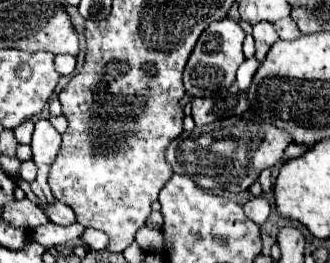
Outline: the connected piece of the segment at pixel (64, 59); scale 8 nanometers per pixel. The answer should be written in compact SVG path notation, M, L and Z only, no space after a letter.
M60 54L56 56L56 70L62 74L62 76L68 76L74 72L76 68L76 56L70 56L70 54Z

